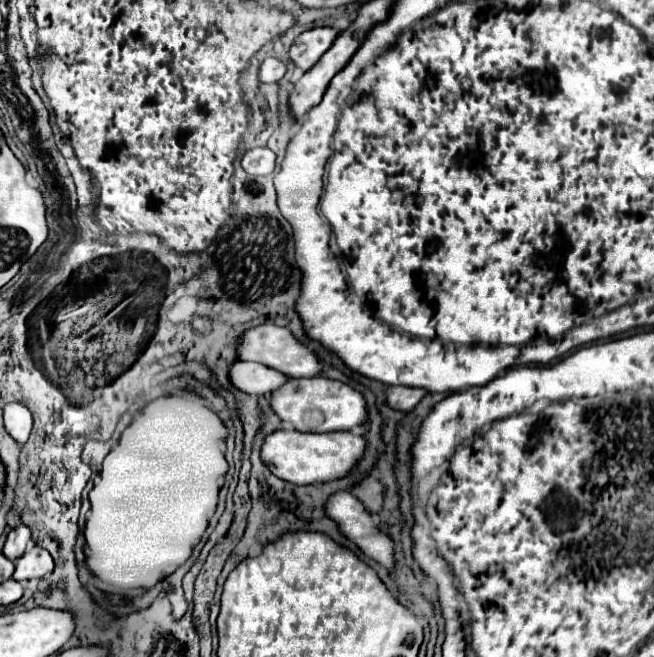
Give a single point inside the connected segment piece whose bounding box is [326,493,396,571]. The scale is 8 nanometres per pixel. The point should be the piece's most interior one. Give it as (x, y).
(356, 523)

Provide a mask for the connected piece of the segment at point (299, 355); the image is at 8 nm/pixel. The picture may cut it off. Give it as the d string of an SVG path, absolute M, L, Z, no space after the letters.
M260 325L260 327L248 329L238 343L238 355L244 361L256 361L266 367L278 369L288 377L314 377L324 371L314 351L310 351L302 341L298 341L290 329L276 327L276 325Z

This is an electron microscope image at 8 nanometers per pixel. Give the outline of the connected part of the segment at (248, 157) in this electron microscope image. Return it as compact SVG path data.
M256 147L244 153L242 167L250 175L270 175L276 165L276 155L268 147Z

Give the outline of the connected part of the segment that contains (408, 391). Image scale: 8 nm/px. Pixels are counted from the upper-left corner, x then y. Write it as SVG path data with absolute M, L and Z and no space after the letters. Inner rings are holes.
M388 387L386 391L388 405L400 411L412 411L424 395L426 391L418 391L418 387Z

